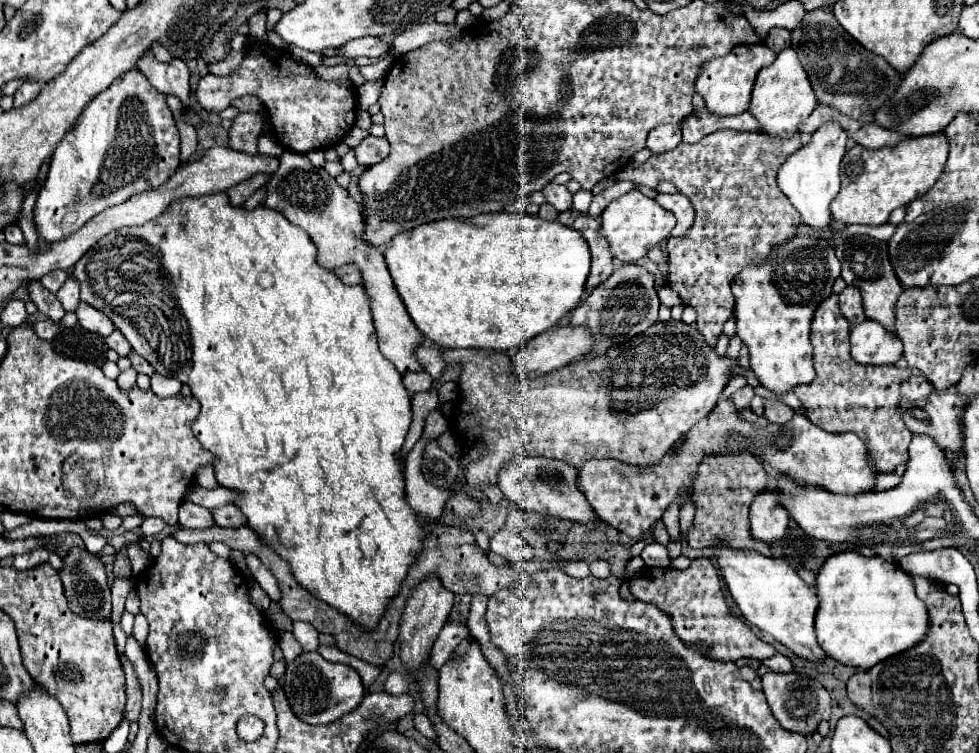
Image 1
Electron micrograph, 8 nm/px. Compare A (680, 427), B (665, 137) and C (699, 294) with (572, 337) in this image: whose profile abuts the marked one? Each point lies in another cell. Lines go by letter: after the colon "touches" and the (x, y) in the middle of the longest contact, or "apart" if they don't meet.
A: touches (540, 375)
B: apart
C: apart

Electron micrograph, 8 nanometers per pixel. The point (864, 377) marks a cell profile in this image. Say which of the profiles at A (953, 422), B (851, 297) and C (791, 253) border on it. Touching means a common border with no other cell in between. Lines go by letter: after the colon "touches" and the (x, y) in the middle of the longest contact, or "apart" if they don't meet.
A: touches (902, 419)
B: touches (842, 313)
C: touches (811, 344)

